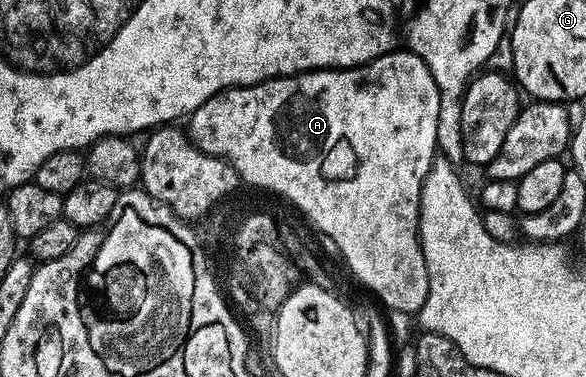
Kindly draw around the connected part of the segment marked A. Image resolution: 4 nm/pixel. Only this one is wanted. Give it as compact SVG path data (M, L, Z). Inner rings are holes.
M399 48L391 54L373 58L363 66L352 66L349 70L308 70L305 74L289 74L286 78L257 82L255 86L233 86L230 90L222 90L189 115L188 137L204 153L229 162L245 185L247 182L250 186L259 186L262 190L271 190L287 198L320 233L327 234L338 245L347 268L375 294L373 297L387 311L399 310L402 314L414 316L421 310L428 296L428 264L424 264L424 252L418 239L418 213L424 180L439 153L436 124L441 116L442 93L438 91L428 64L424 64L424 60L420 60L420 56L411 50Z

